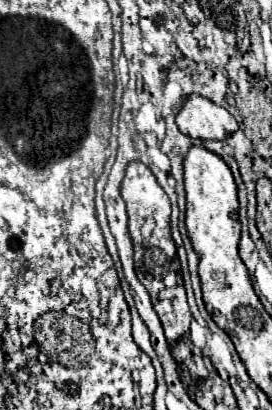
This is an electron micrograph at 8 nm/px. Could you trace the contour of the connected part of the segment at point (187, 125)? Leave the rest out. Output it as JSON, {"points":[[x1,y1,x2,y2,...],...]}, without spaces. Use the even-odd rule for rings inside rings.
{"points":[[189,96,177,114,177,126,183,134,199,140,225,140,239,124,221,106,203,96]]}

